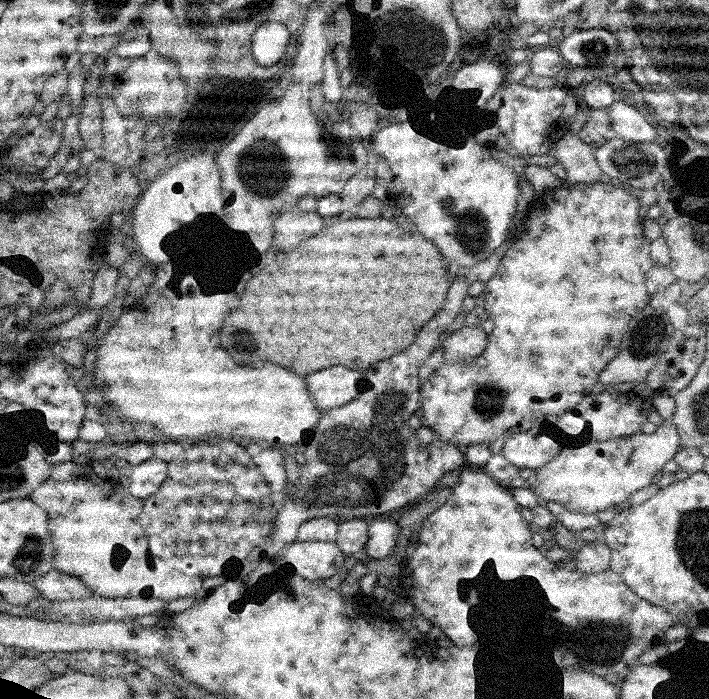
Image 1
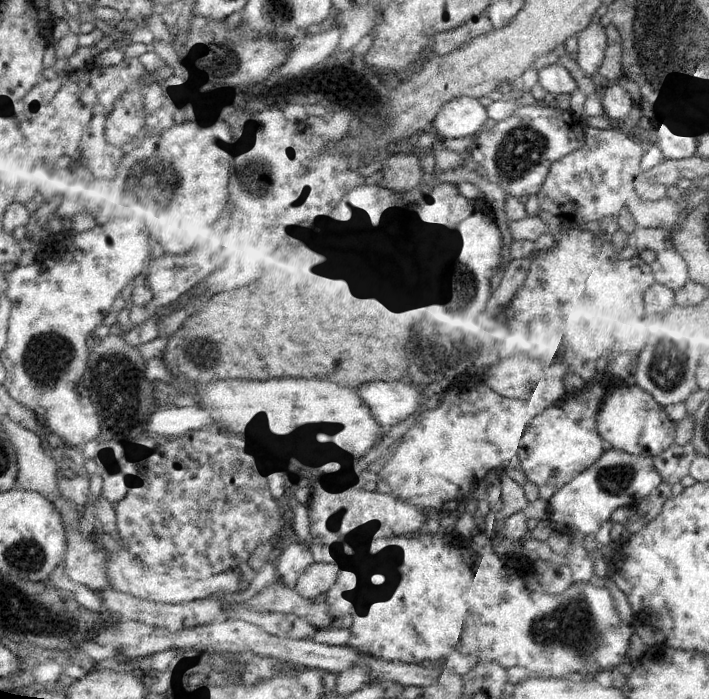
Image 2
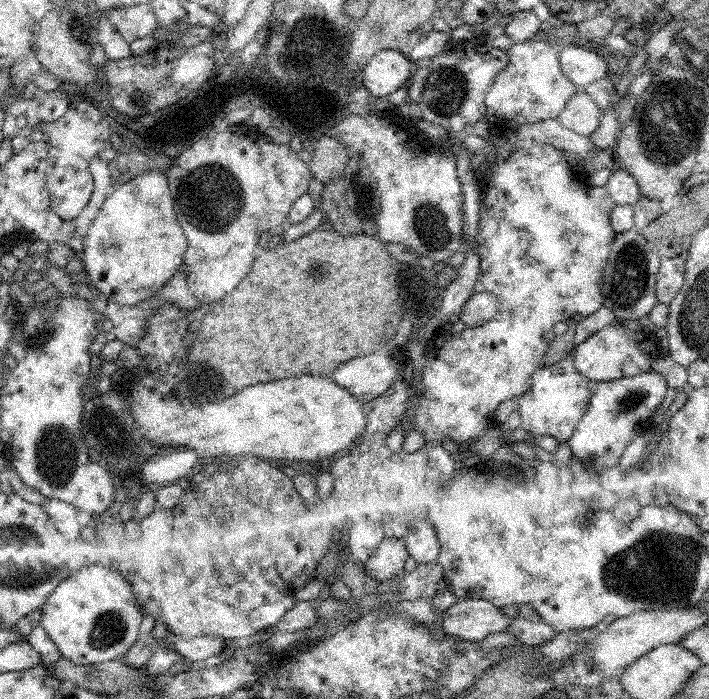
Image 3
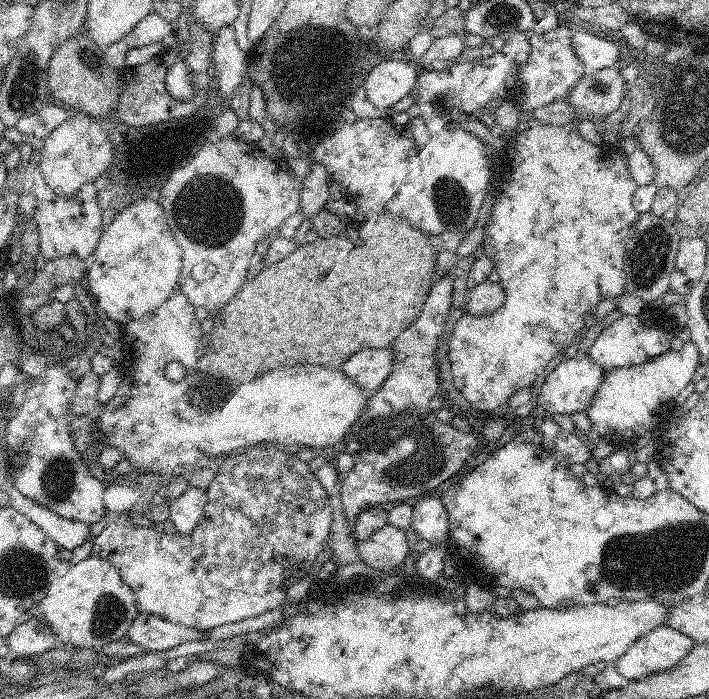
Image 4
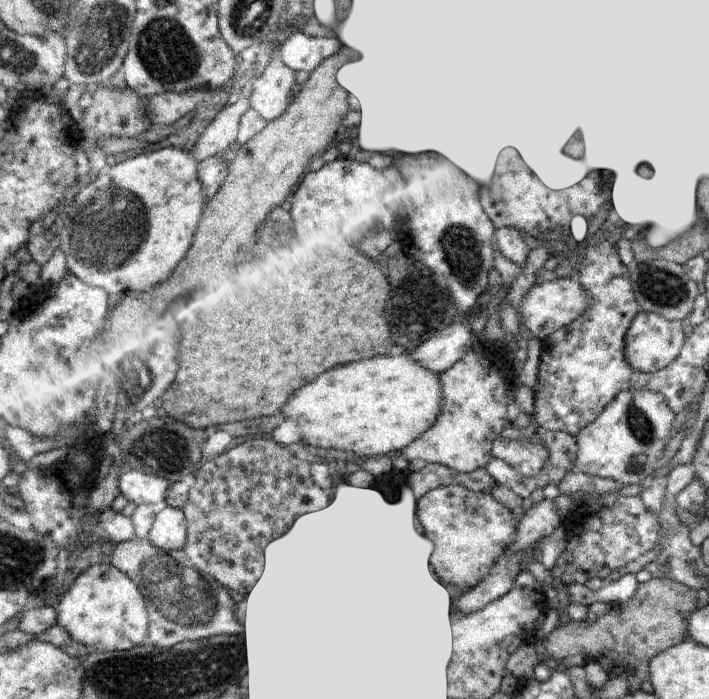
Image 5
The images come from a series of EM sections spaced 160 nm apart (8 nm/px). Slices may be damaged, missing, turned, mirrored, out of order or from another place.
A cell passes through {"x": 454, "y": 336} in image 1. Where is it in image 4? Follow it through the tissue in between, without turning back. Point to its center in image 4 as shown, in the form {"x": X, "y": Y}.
{"x": 487, "y": 298}

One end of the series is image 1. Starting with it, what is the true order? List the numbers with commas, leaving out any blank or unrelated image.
1, 4, 3, 2, 5

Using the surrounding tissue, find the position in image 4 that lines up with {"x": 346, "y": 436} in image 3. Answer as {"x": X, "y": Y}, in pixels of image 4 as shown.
{"x": 369, "y": 420}

